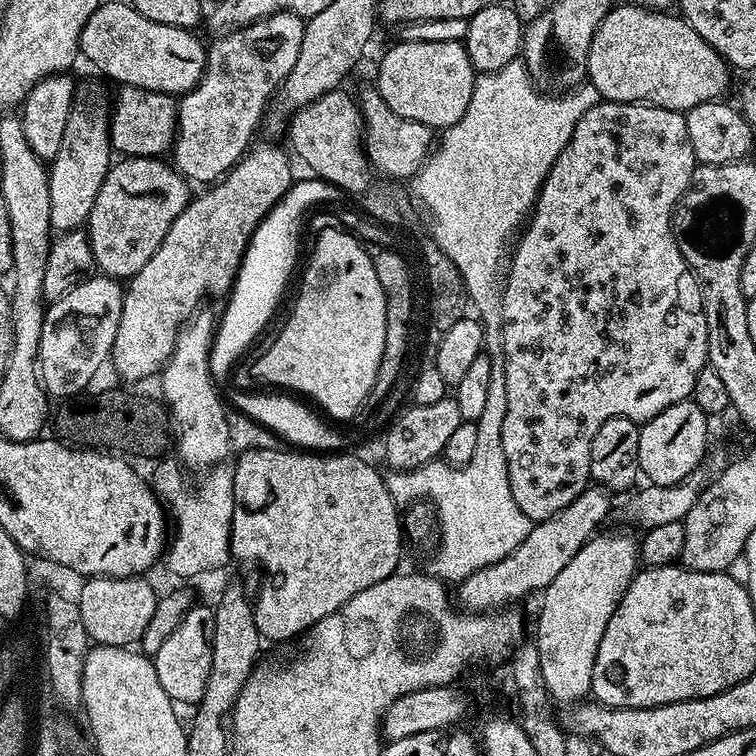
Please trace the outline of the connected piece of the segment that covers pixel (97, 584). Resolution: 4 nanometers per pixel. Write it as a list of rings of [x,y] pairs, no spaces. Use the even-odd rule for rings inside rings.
[[[94,576],[83,581],[78,595],[82,626],[86,626],[86,634],[93,645],[105,644],[115,648],[127,648],[135,645],[150,626],[150,618],[154,618],[154,610],[158,592],[152,589],[148,578],[139,576]]]

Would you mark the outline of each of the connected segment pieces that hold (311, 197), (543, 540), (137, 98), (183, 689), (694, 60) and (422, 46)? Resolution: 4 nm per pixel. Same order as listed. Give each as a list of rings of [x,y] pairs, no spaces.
[[[319,178],[307,179],[297,179],[284,197],[270,209],[268,216],[256,227],[256,233],[244,252],[236,283],[230,289],[232,301],[229,302],[224,316],[222,312],[219,317],[212,341],[212,354],[208,358],[212,379],[217,382],[223,382],[228,371],[235,366],[236,359],[247,348],[251,349],[255,345],[257,336],[268,325],[268,319],[273,312],[277,311],[285,295],[284,287],[288,284],[288,275],[296,264],[296,251],[300,248],[300,228],[302,232],[302,225],[306,220],[304,211],[307,208],[315,209],[315,204],[338,196],[338,189],[328,181]]]
[[[589,486],[558,514],[533,523],[530,534],[526,534],[526,542],[522,542],[518,550],[493,559],[482,570],[460,581],[458,591],[468,603],[465,605],[472,610],[500,610],[509,602],[520,602],[516,600],[550,586],[550,582],[554,582],[554,578],[558,578],[558,573],[565,568],[566,562],[582,550],[587,540],[597,535],[599,528],[596,527],[607,518],[612,508],[611,499],[613,497],[605,489]]]
[[[127,86],[119,89],[112,108],[110,104],[110,119],[108,121],[108,136],[112,140],[113,149],[121,157],[125,156],[154,156],[163,157],[176,142],[176,114],[178,100],[175,95],[167,92],[155,92],[145,88],[130,88]]]
[[[193,606],[182,618],[182,622],[162,642],[160,649],[154,654],[154,663],[158,682],[162,682],[162,690],[177,705],[199,704],[206,690],[206,678],[210,678],[210,662],[212,661],[212,643],[214,642],[214,611],[211,607]]]
[[[627,2],[627,4],[617,3],[606,14],[606,18],[602,18],[602,22],[598,26],[598,30],[594,34],[594,38],[590,42],[590,54],[588,55],[588,74],[587,83],[593,84],[598,90],[601,101],[611,102],[614,104],[652,104],[656,108],[665,108],[666,110],[674,110],[675,112],[683,112],[687,114],[694,106],[702,106],[702,102],[707,100],[719,101],[728,92],[728,83],[731,82],[733,73],[730,71],[730,65],[724,60],[718,50],[714,50],[706,42],[706,38],[702,38],[702,34],[698,34],[698,30],[691,28],[679,15],[671,16],[672,12],[665,11],[649,11],[646,8]]]
[[[461,41],[396,42],[382,58],[374,87],[390,110],[402,118],[425,124],[433,130],[443,130],[454,126],[454,122],[466,114],[476,77],[468,51]]]

